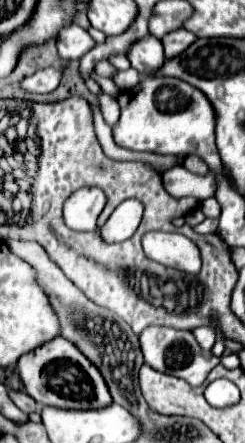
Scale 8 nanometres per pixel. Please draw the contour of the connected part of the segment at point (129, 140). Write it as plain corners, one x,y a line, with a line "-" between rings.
142,77
136,89
118,95
118,103
122,113
112,127
118,147
160,155
198,155
210,169
216,169
216,173
220,171
220,155
216,153
214,141
216,115
198,89
192,89
188,83
174,77

